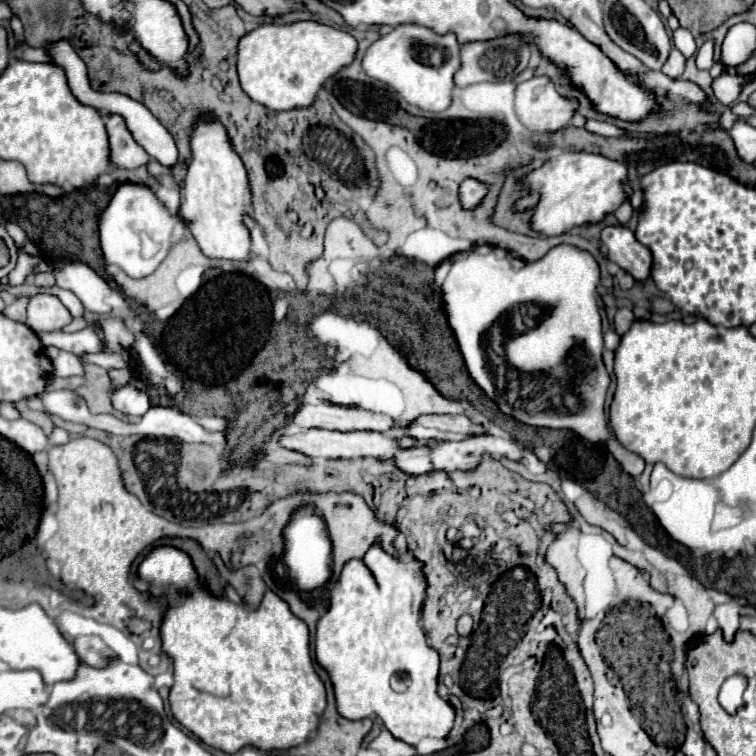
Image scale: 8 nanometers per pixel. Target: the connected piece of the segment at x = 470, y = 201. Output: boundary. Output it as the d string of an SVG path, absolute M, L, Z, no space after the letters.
M465 178L461 184L459 184L459 202L465 210L475 210L483 198L487 196L487 184L485 182L479 182L477 178Z

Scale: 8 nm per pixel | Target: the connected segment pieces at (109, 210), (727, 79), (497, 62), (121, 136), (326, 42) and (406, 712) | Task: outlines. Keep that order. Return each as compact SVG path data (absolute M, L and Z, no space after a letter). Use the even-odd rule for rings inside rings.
M119 184L115 194L111 196L109 204L99 216L99 246L103 252L103 258L107 264L117 264L127 276L133 278L145 278L155 272L155 268L165 260L169 248L171 248L171 232L177 222L183 222L181 216L171 216L167 208L159 202L155 192L149 186L143 184Z
M725 72L721 76L717 76L713 80L713 94L717 98L719 104L723 106L729 106L737 96L739 96L739 90L741 90L741 84L745 80L749 80L751 76L739 76L735 72Z
M505 34L501 38L469 42L461 46L461 68L455 74L457 86L469 86L475 82L499 82L513 80L519 72L523 72L529 64L531 56L531 40L525 34Z
M113 114L107 118L107 136L109 136L109 162L115 168L139 168L149 164L147 152L143 152L143 148L133 140L121 116Z
M263 24L261 28L245 34L239 42L237 72L243 90L251 100L263 104L269 110L285 112L293 108L309 108L323 88L325 80L337 74L341 68L353 62L357 52L357 40L343 30L317 24Z
M373 544L363 560L345 564L337 584L327 594L327 612L317 622L315 654L331 676L335 702L343 718L379 718L395 738L417 746L423 738L445 738L453 728L455 710L437 694L439 654L427 646L421 630L421 606L427 590L423 564L413 557L410 562L402 560ZM361 562L367 570L353 574L353 566L361 568ZM395 674L409 678L407 690L395 692L389 686Z

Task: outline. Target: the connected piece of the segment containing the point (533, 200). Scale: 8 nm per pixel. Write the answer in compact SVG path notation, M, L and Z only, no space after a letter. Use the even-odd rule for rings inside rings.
M529 192L525 196L521 196L515 204L513 204L513 210L515 212L523 212L523 210L533 210L537 206L537 200L539 200L539 192Z

